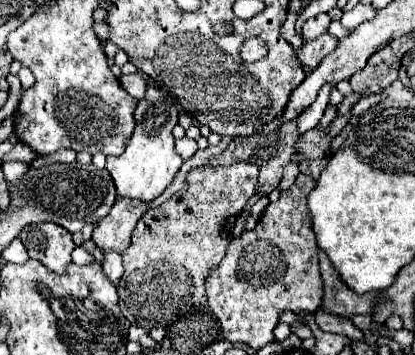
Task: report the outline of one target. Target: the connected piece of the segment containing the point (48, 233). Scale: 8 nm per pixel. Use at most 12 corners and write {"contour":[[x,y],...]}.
{"contour":[[58,224],[26,226],[18,238],[30,258],[62,274],[76,244]]}

